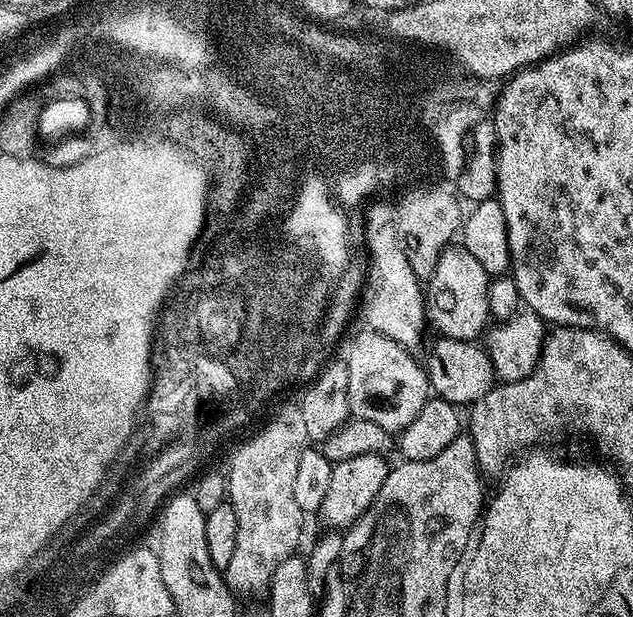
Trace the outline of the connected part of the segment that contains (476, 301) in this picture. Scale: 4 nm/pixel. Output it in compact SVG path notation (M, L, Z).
M462 245L444 248L430 271L431 280L425 283L425 306L430 326L435 326L439 330L436 332L445 339L460 339L466 343L478 340L488 330L491 319L489 285L492 276L481 269L477 257Z

